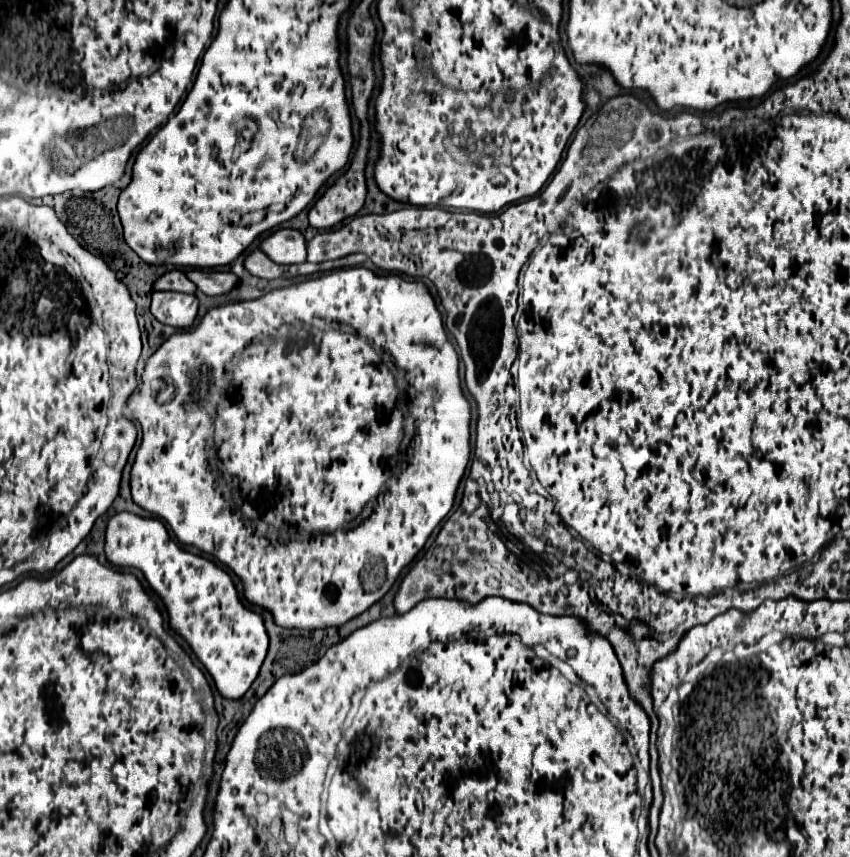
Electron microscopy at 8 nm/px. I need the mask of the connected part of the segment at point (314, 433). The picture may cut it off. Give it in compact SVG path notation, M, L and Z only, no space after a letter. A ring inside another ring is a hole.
M364 267L334 270L334 273L322 275L318 279L308 279L308 281L302 281L302 283L292 285L292 287L270 291L268 295L264 295L260 299L254 299L254 301L240 301L240 303L230 303L230 305L224 305L224 307L210 309L202 317L198 327L194 327L190 331L174 333L146 361L146 369L144 369L144 375L140 379L140 393L138 393L138 397L136 395L132 397L132 401L128 405L128 413L132 413L138 419L140 427L142 427L142 445L140 445L136 461L132 465L132 479L130 479L132 499L142 509L166 519L180 543L194 545L200 551L214 555L220 563L228 565L244 581L246 599L250 603L256 603L256 605L272 611L274 621L280 627L288 627L288 629L320 629L320 627L344 625L352 617L364 613L378 599L382 599L384 593L398 579L400 571L418 555L418 551L428 541L430 533L438 527L438 523L452 509L458 483L460 483L460 479L466 471L468 457L470 457L470 405L468 405L468 401L466 401L466 397L462 395L462 389L460 389L458 355L456 355L454 347L450 345L450 341L444 333L442 317L436 309L436 303L434 303L432 295L428 293L428 289L420 281L406 281L400 275L380 277L380 275L374 275L372 271L368 271ZM312 319L320 319L324 323L322 327L328 329L328 331L324 331L320 341L314 341L314 337L312 337L310 341L306 341L302 345L272 343L274 331L280 329L282 325L288 325L292 321L308 323ZM332 321L352 325L354 335L330 329L330 325L326 325L326 323L332 323ZM236 355L242 355L242 359L234 367L234 371L230 373L228 363ZM392 367L396 367L396 371L400 369L400 377L406 379L404 393L408 397L408 417L416 423L416 431L420 431L420 435L416 435L412 439L412 447L408 449L408 461L400 465L396 485L392 487L392 491L388 491L388 489L384 489L384 485L386 485L388 473L390 473L390 459L394 455L398 455L396 447L400 445L400 425L402 425L402 417L404 417L402 411L396 407L398 387L396 387L396 377L392 373ZM200 369L208 371L208 381L206 383L200 383ZM212 443L216 447L214 459L218 459L218 467L228 475L236 475L236 479L240 479L240 489L254 497L254 505L258 505L260 515L266 521L274 521L276 527L288 529L288 535L280 537L278 541L268 541L266 537L260 537L256 533L256 529L252 527L252 521L246 519L240 511L234 511L234 507L222 497L222 493L218 491L218 481L216 481L216 487L214 487L214 471L212 471L212 465L210 465Z

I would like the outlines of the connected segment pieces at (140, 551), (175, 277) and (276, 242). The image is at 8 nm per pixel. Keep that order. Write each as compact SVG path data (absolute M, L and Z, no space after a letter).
M128 511L116 513L108 521L106 557L114 565L136 567L144 573L150 587L162 597L162 601L168 609L168 615L170 615L170 625L190 643L190 647L194 649L198 659L204 663L204 667L212 675L222 697L240 699L250 689L250 685L258 677L260 667L266 659L270 639L268 639L268 633L264 627L264 617L260 613L256 613L252 607L242 603L232 577L224 569L220 569L206 557L184 551L176 541L172 541L165 524L160 519L156 517L144 519L134 513L128 513Z
M168 271L156 281L156 291L180 291L180 293L196 293L196 285L186 277L184 271Z
M278 229L270 237L266 237L260 247L272 261L282 265L304 263L308 257L306 239L296 229Z

